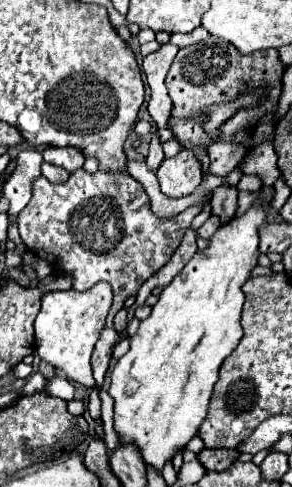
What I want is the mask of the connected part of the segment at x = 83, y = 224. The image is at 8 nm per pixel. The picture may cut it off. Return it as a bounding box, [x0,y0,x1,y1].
[19,168,199,388]

